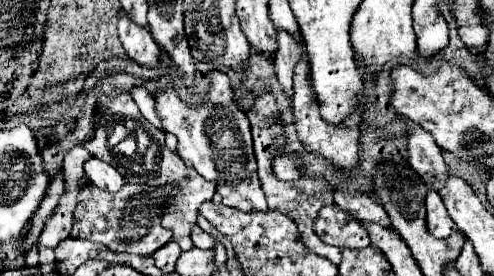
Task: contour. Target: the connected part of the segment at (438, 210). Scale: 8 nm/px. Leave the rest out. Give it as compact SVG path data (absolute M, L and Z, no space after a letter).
M430 191L426 197L426 227L436 239L446 239L454 231L454 221L436 191Z

